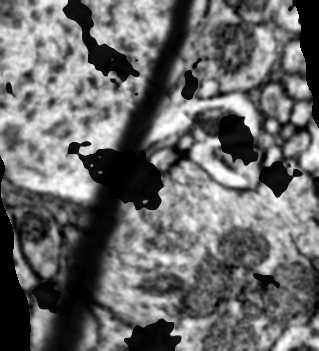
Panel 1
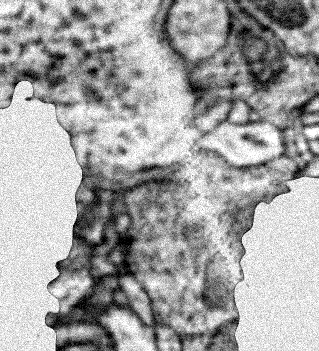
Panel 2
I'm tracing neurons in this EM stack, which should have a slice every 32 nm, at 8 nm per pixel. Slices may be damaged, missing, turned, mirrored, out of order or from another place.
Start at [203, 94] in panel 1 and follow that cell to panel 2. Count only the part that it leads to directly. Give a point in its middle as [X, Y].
[241, 114]

